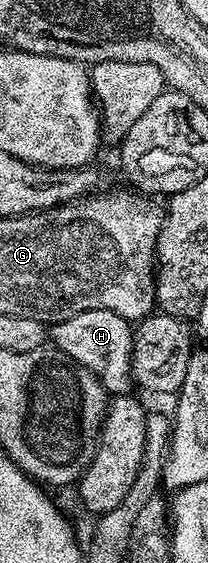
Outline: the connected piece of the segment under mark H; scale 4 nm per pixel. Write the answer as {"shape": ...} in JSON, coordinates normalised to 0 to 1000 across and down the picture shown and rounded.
{"shape":[[[433,549],[356,563],[317,563],[255,575],[236,600],[255,615],[322,638],[433,655],[471,670],[524,703],[611,702],[639,693],[635,671],[635,604],[639,575],[587,565],[563,552],[529,549]]]}

